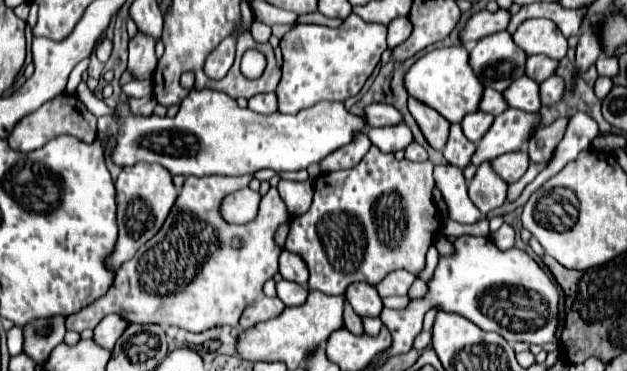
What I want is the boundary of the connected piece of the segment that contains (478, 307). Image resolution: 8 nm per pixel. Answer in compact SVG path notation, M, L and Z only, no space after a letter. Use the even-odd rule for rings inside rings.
M457 237L455 253L439 259L435 275L429 281L429 293L423 299L413 299L409 307L401 311L383 308L380 319L383 319L385 327L389 327L393 342L387 355L407 353L413 347L415 337L423 329L423 317L431 307L465 315L483 331L495 331L509 343L555 343L561 347L561 339L557 339L561 323L561 287L557 287L553 275L549 275L549 271L523 249L513 247L501 251L489 237Z

